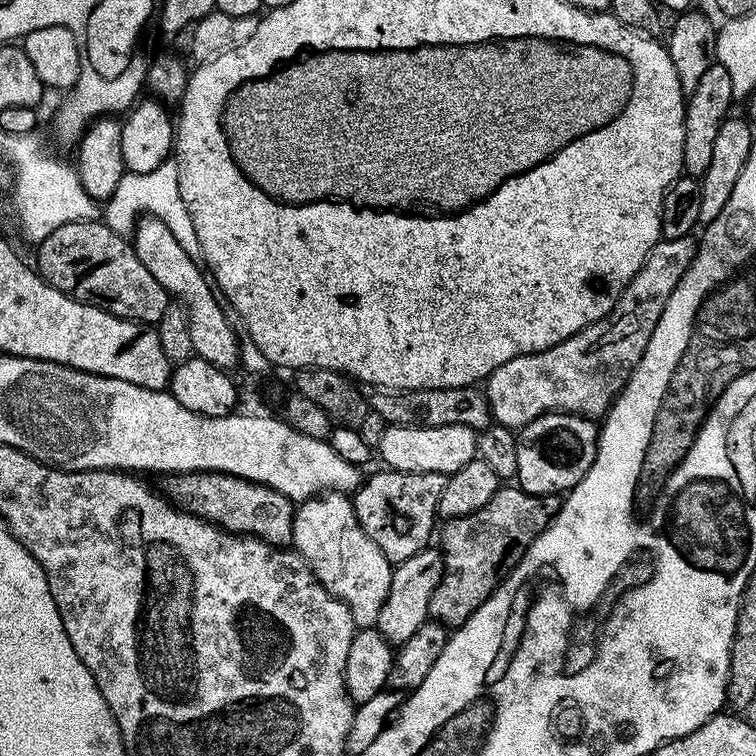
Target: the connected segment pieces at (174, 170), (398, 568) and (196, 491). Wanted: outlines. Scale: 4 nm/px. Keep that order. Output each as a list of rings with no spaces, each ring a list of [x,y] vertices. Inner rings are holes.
[[[175,159],[163,160],[154,170],[149,172],[125,171],[122,182],[118,182],[118,190],[103,205],[103,219],[119,236],[125,238],[133,235],[136,221],[143,216],[153,216],[166,224],[170,234],[178,238],[178,246],[196,258],[200,256],[198,234],[194,230],[194,222],[190,222],[190,214],[182,202],[182,194],[178,190],[178,166]]]
[[[439,547],[423,548],[414,558],[406,558],[406,562],[395,565],[392,570],[390,590],[386,594],[386,602],[382,606],[382,614],[378,614],[376,628],[387,638],[389,644],[399,646],[405,644],[414,633],[429,619],[428,607],[434,590],[440,585],[444,573],[444,554]]]
[[[223,472],[211,473],[207,479],[193,480],[196,481],[184,488],[185,494],[188,495],[187,511],[230,532],[255,536],[277,546],[292,544],[294,504],[281,492],[269,491],[265,494],[264,485],[251,482],[245,485],[238,477],[226,476]],[[243,488],[245,490],[241,492]],[[262,494],[268,496],[258,497]]]

